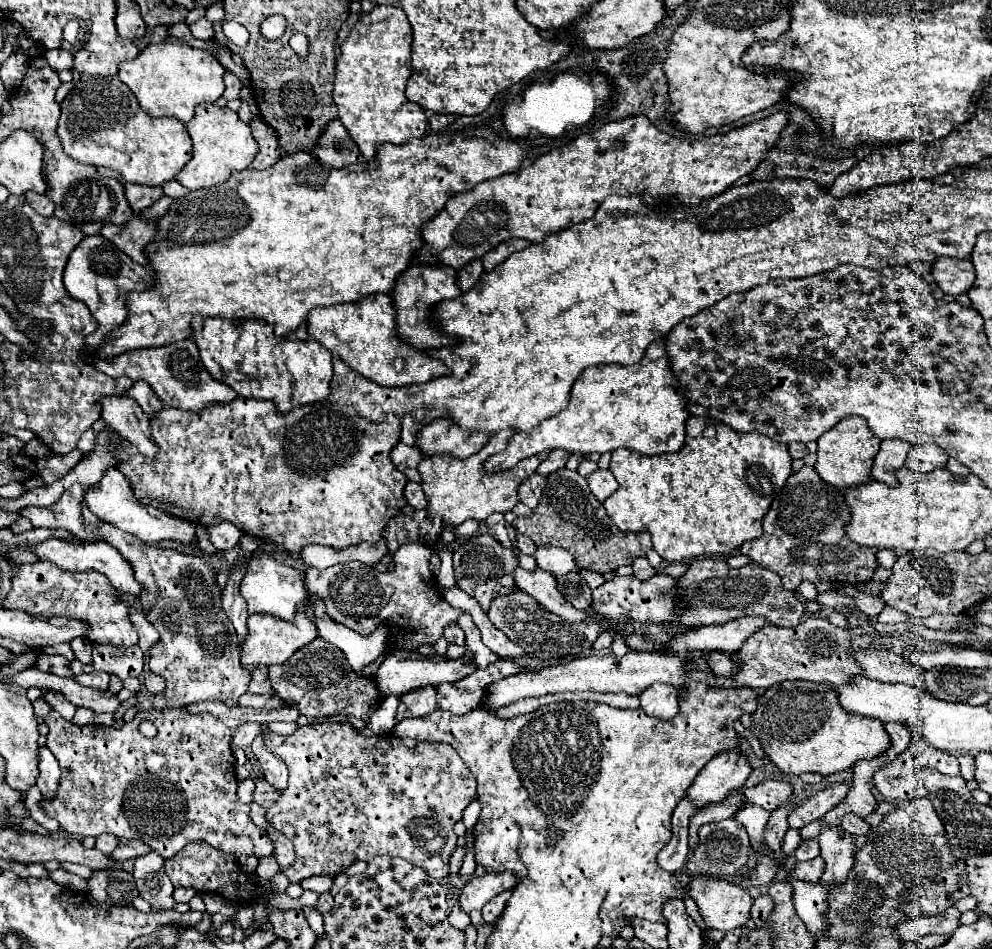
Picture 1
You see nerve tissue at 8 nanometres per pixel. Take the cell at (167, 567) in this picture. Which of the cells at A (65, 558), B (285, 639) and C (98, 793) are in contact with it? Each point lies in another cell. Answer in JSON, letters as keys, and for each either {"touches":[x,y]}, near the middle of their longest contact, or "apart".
{"A":{"touches":[129,562]},"B":{"touches":[240,661]},"C":{"touches":[168,708]}}

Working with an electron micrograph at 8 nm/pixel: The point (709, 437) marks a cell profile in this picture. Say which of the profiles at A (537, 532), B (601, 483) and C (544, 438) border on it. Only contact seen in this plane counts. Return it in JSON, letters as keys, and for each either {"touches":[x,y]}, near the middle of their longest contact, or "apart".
{"A":{"touches":[623,531]},"B":{"touches":[616,481]},"C":{"touches":[661,453]}}

